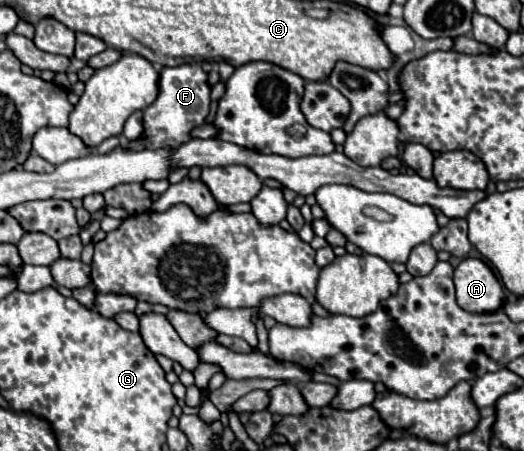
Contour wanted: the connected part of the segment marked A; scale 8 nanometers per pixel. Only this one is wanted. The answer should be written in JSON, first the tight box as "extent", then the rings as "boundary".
{"extent":[454,259,504,313],"boundary":[[[464,259],[454,269],[456,301],[468,313],[492,313],[502,307],[504,291],[492,269],[482,259]]]}

